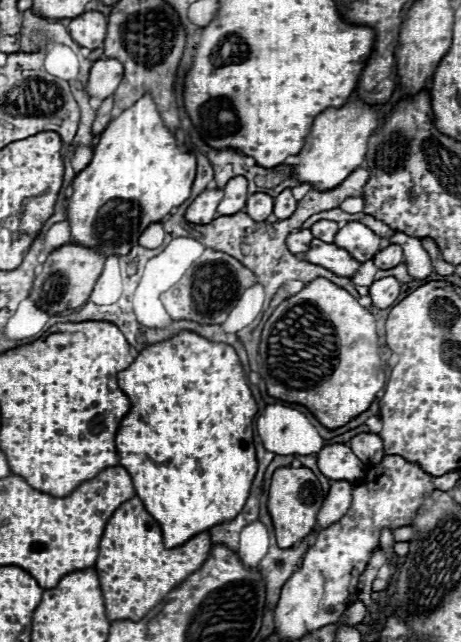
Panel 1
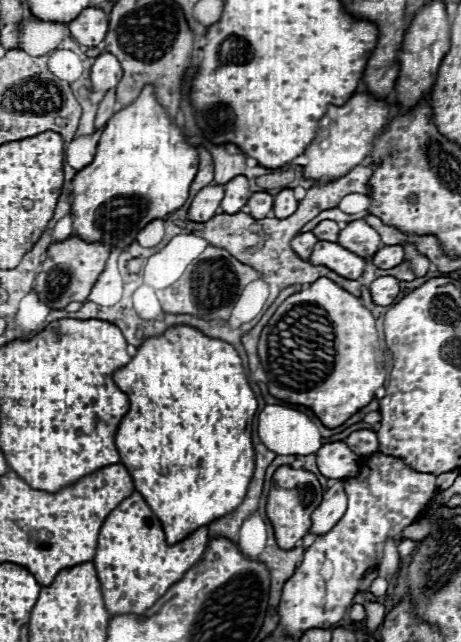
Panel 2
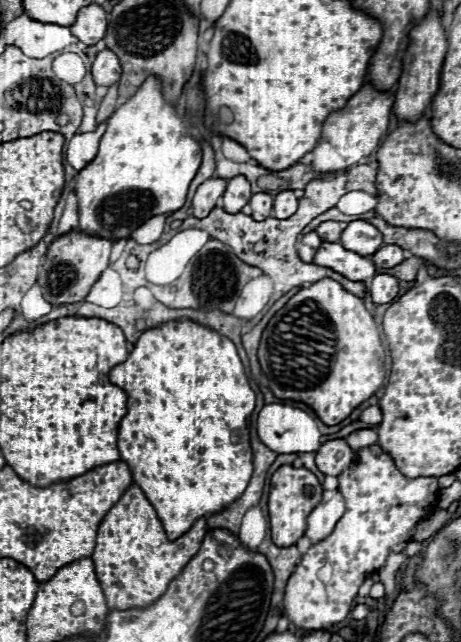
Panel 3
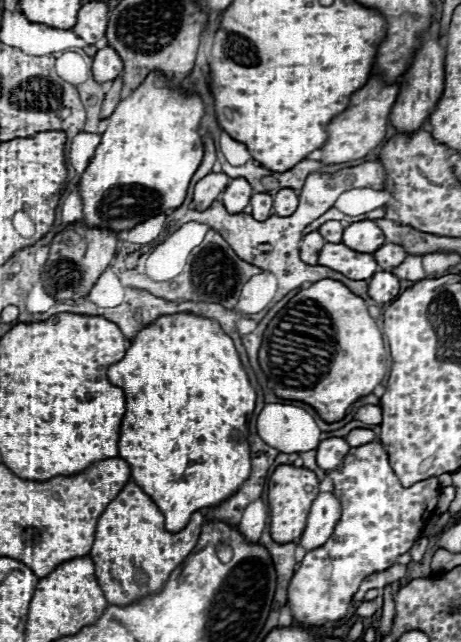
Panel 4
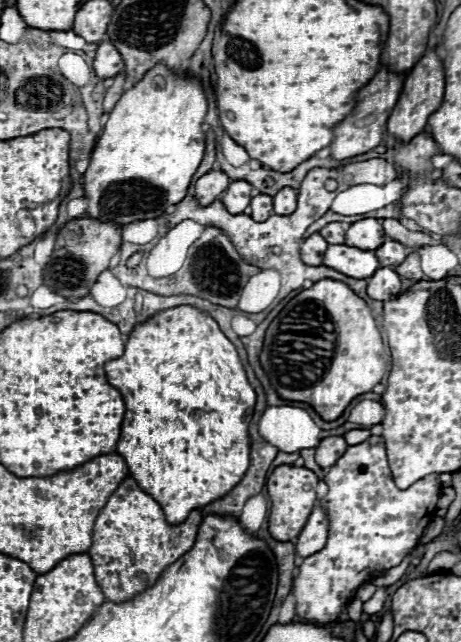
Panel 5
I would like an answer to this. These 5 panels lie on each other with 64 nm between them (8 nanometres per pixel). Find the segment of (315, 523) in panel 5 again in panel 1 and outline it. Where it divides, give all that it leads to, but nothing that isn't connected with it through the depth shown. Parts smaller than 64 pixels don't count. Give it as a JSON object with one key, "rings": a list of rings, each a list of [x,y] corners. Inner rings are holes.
{"rings":[[[338,482],[338,486],[332,486],[328,498],[324,500],[324,506],[318,512],[318,526],[328,528],[336,520],[340,520],[340,516],[348,512],[350,502],[352,502],[352,486],[348,482]]]}

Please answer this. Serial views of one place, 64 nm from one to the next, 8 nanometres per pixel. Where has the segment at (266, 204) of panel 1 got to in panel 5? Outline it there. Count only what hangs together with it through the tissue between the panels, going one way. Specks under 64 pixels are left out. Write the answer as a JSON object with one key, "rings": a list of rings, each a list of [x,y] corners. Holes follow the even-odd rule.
{"rings":[[[258,194],[250,202],[252,208],[252,218],[258,222],[264,222],[272,214],[272,196],[268,194]]]}

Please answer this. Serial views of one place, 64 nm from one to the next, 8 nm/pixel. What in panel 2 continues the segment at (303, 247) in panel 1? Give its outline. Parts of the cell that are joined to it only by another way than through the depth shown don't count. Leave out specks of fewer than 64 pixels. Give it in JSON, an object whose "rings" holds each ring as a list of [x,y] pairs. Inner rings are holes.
{"rings":[[[304,232],[304,234],[298,234],[296,238],[292,238],[290,246],[292,246],[292,250],[294,250],[300,258],[308,260],[308,256],[312,254],[312,244],[316,244],[316,240],[318,240],[318,238],[316,238],[312,232]]]}

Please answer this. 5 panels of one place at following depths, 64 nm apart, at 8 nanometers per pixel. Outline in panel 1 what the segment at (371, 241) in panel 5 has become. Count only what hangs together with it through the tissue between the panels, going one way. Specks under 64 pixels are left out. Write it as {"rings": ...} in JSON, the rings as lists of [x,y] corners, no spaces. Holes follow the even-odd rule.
{"rings":[[[350,222],[342,230],[338,230],[334,244],[338,248],[344,248],[354,260],[366,262],[372,260],[372,256],[376,256],[376,252],[380,250],[380,240],[382,238],[374,234],[368,226],[360,222]]]}

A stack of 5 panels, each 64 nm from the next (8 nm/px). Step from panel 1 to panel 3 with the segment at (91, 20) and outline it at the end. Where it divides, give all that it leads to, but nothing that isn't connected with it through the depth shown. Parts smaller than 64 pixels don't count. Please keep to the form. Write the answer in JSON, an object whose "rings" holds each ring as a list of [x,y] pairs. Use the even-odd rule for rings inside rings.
{"rings":[[[90,4],[82,8],[78,12],[76,22],[70,26],[72,34],[86,46],[94,46],[96,42],[100,42],[106,36],[106,28],[108,28],[108,18],[102,6],[98,4]]]}

